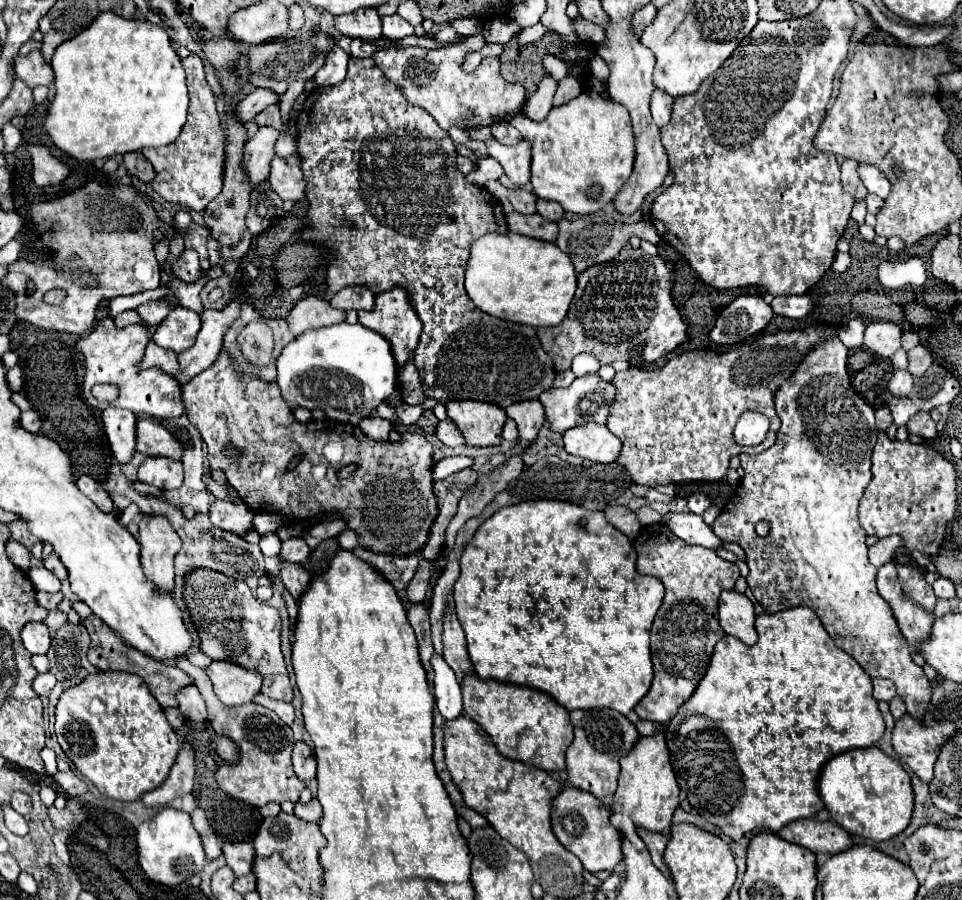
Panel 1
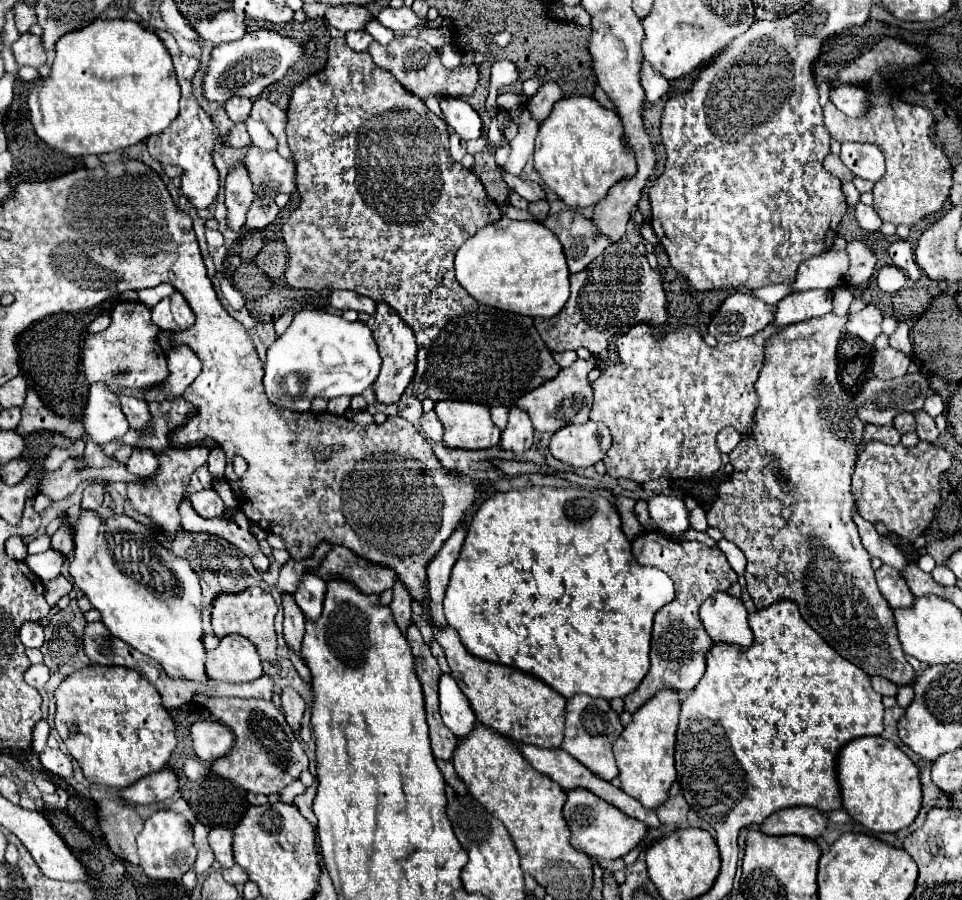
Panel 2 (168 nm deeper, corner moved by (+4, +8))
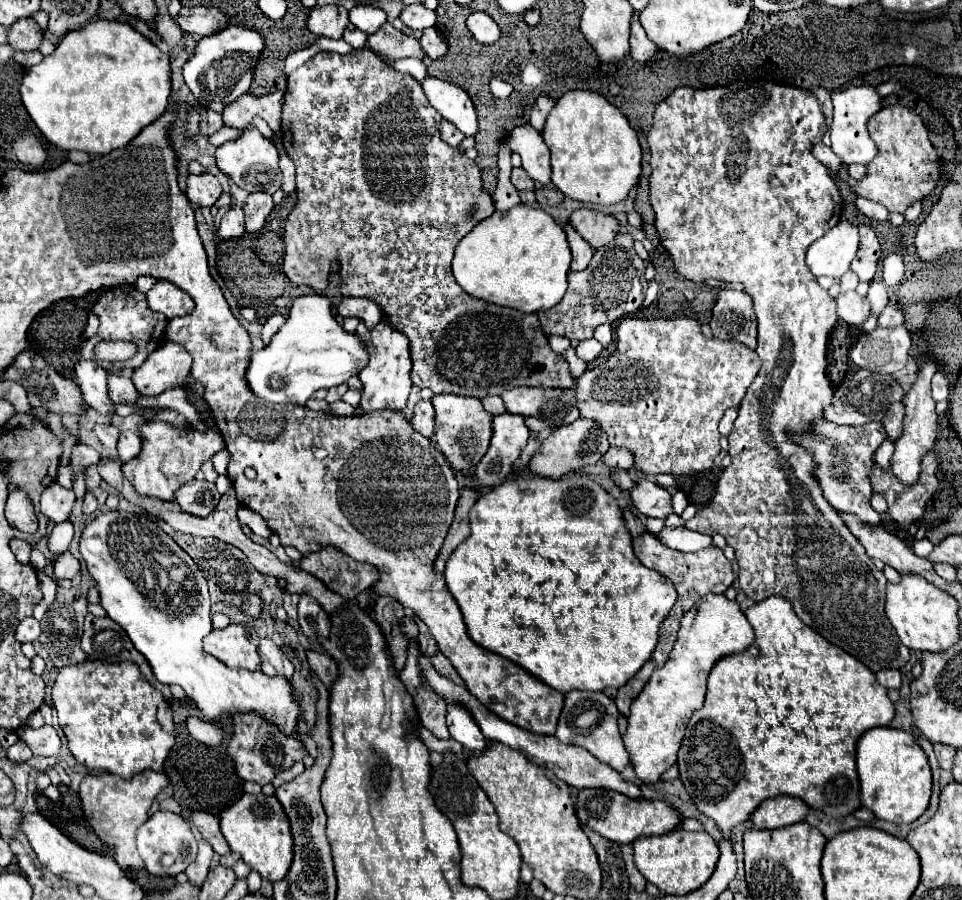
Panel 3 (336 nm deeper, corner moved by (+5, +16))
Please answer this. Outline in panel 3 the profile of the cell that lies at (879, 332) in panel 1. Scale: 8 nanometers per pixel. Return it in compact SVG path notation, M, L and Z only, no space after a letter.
M845 292L835 298L837 314L851 326L863 326L863 322L871 314L871 304L867 298L859 296L857 292Z

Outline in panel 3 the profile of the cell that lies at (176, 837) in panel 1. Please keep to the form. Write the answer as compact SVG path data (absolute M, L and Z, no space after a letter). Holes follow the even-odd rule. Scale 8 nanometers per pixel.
M159 810L137 830L137 850L145 862L145 868L155 876L177 876L183 872L197 856L197 840L187 824L187 820L179 814ZM165 858L171 858L171 864L163 864Z

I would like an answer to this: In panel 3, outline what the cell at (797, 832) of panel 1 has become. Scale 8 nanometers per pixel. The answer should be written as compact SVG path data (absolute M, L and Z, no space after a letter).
M779 796L773 800L765 800L755 810L751 820L755 828L775 830L775 828L785 828L797 822L803 822L807 814L809 814L809 806L803 804L803 800L791 798L791 796Z

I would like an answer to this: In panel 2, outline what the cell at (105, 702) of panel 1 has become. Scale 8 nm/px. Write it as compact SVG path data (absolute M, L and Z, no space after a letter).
M86 666L72 672L54 692L54 724L68 752L94 784L126 788L142 776L160 772L176 748L176 726L148 680L120 666Z

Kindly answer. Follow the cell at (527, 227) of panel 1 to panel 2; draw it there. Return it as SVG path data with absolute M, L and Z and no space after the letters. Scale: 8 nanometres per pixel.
M538 200L538 202L532 202L530 206L528 206L528 212L532 214L532 216L536 216L538 220L544 220L546 216L548 216L548 200Z

